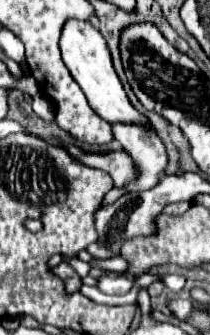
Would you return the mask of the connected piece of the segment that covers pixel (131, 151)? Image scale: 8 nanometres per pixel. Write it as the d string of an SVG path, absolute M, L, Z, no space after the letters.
M113 124L113 134L115 134L115 140L121 142L123 150L135 162L137 176L131 182L127 182L127 186L113 188L105 196L103 204L115 202L121 194L129 190L153 188L167 168L167 150L153 130L141 128L135 124Z

